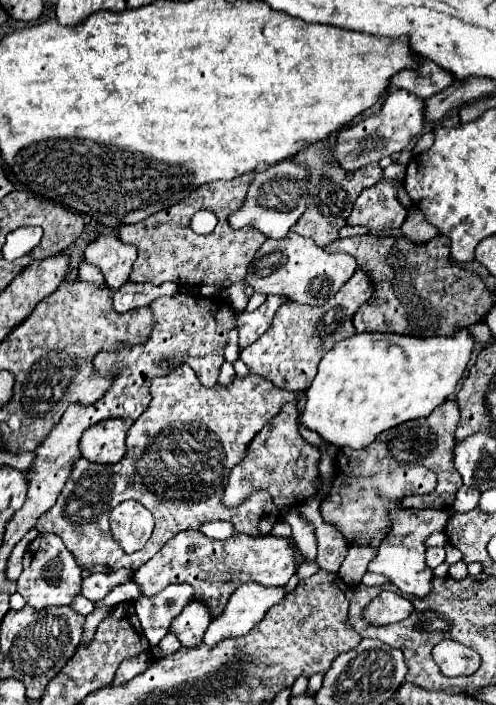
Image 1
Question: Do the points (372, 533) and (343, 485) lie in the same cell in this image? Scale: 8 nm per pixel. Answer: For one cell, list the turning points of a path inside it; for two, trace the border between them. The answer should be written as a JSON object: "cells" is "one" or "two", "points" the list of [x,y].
{"cells":"one","points":[[355,525]]}

